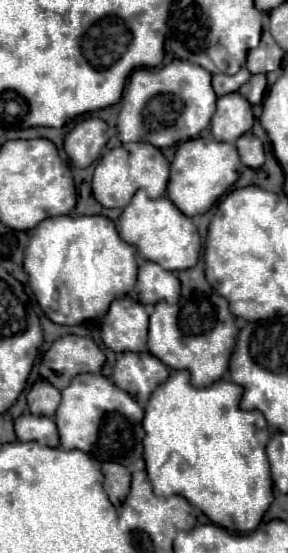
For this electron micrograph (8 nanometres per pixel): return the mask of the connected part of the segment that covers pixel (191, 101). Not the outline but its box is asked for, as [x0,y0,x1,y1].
[118,59,216,149]

